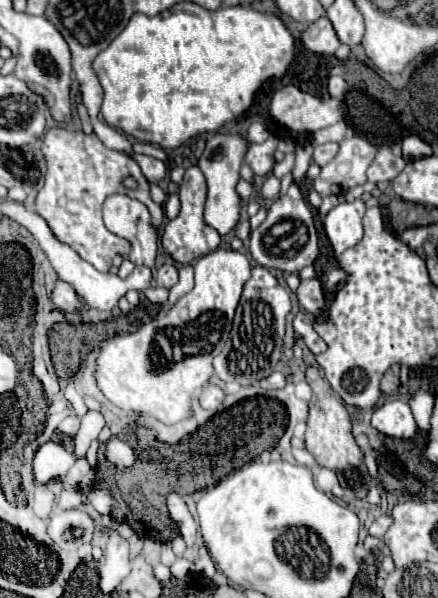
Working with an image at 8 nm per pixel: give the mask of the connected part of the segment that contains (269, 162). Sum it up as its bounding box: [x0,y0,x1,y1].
[246,138,276,176]

